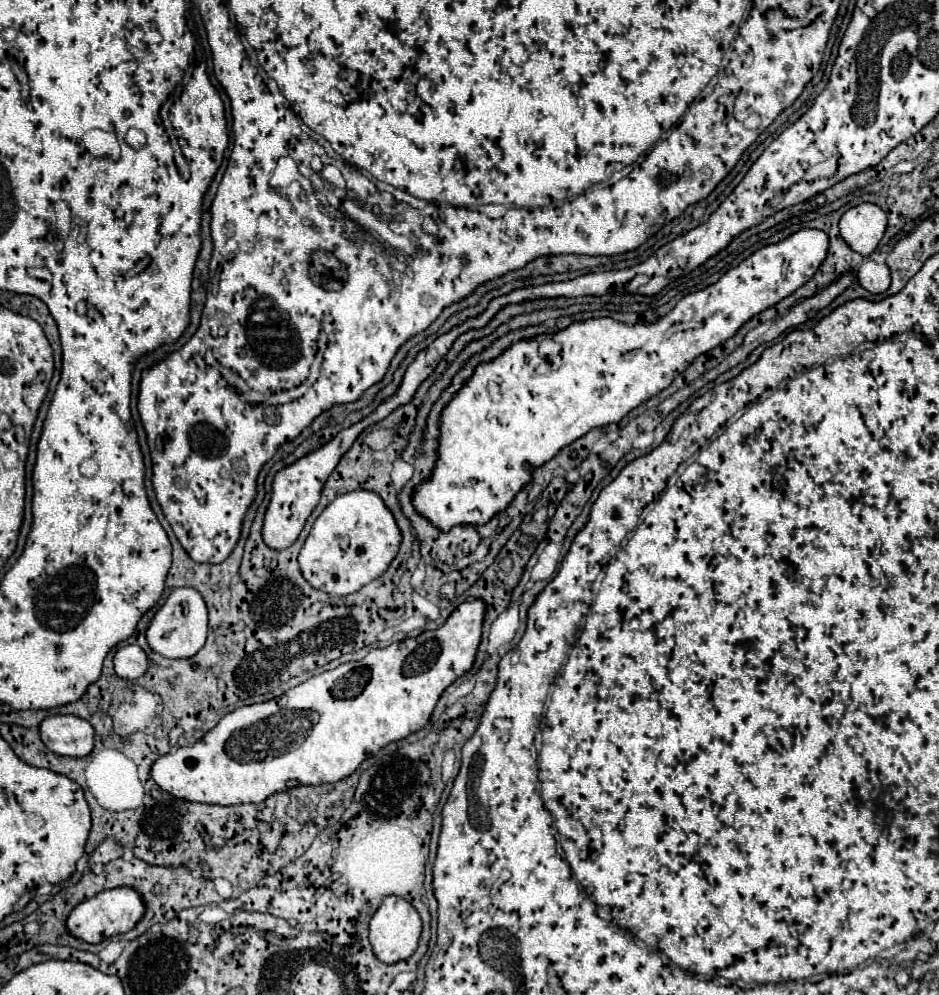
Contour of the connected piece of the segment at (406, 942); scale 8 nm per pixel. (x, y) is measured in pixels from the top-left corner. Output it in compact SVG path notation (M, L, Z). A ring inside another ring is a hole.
M386 896L382 900L378 912L370 920L370 944L372 944L372 950L374 950L376 958L386 962L386 964L394 964L394 962L410 958L414 954L414 950L418 948L420 932L422 932L420 914L416 912L416 908L410 902L406 902L400 896Z

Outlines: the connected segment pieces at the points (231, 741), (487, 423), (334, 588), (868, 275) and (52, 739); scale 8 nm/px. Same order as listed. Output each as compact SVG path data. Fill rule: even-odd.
M480 598L466 600L436 630L426 630L416 638L406 638L386 648L374 648L362 660L346 662L334 670L312 676L280 698L242 706L226 714L194 746L176 748L158 758L152 766L152 778L162 790L176 798L222 806L244 802L258 804L276 792L300 784L338 782L350 776L362 760L376 754L386 744L398 742L428 724L442 692L472 668L482 638L482 624L484 602L480 602Z
M804 228L778 244L756 250L740 266L728 270L716 284L684 296L672 312L652 324L638 322L630 326L612 318L590 318L586 322L574 322L552 336L538 336L562 344L562 362L558 368L546 370L546 366L542 366L544 360L538 356L538 338L514 342L496 360L480 364L474 376L442 410L440 458L432 476L416 488L412 498L414 508L444 532L456 524L486 524L532 480L532 468L546 464L560 452L560 448L582 438L592 428L620 422L630 410L668 388L696 356L722 344L752 316L778 304L808 282L824 262L826 252L828 236L822 230ZM524 462L530 462L532 468L524 468Z
M352 490L330 502L316 518L298 562L304 578L314 588L334 596L346 596L382 576L398 554L400 542L400 528L384 500L370 490Z
M866 258L858 268L858 282L872 294L880 294L890 286L890 270L884 262Z
M74 715L50 716L40 724L42 742L60 756L80 758L88 755L94 748L94 737L91 724Z

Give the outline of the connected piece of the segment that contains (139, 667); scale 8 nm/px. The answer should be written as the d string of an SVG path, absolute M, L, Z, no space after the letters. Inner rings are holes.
M124 646L114 656L116 674L124 680L136 680L148 670L148 656L140 646Z

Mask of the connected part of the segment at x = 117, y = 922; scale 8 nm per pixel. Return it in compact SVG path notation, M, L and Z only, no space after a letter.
M120 886L120 888L104 890L96 896L92 896L90 900L78 904L72 910L72 914L68 916L66 926L72 936L76 936L84 942L90 942L90 944L98 944L110 936L132 930L132 926L136 926L136 922L142 916L144 916L144 902L140 902L140 894L136 894L136 890L132 890L128 886Z

